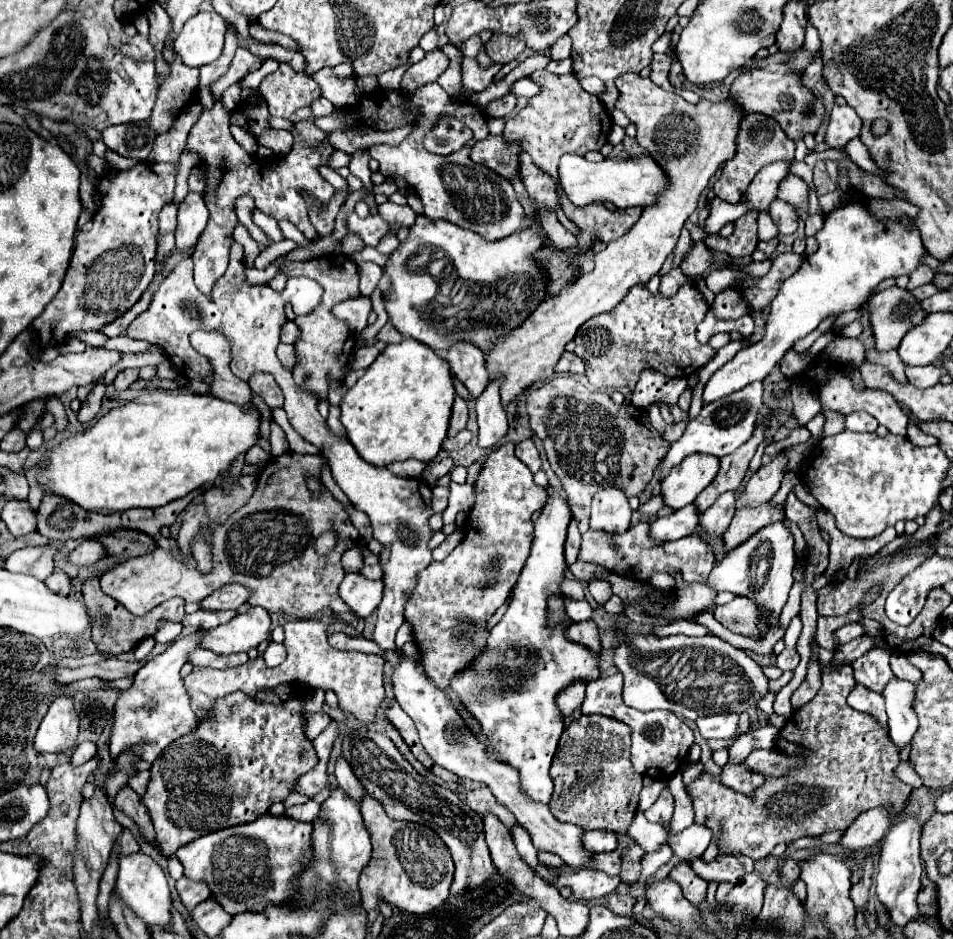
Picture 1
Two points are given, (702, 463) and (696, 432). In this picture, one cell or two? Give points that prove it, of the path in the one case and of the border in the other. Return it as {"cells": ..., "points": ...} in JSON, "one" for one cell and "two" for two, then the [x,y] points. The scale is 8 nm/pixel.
{"cells":"two","points":[[662,480],[667,477],[673,466],[678,466],[691,454],[712,454],[721,459]]}

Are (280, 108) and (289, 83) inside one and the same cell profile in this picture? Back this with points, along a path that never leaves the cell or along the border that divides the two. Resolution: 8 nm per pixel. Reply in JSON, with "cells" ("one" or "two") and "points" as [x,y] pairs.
{"cells":"one","points":[[281,105]]}

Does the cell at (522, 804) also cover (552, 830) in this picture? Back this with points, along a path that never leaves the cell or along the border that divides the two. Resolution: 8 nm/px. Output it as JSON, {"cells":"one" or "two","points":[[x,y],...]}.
{"cells":"one","points":[[550,831]]}

